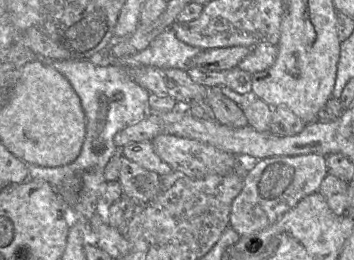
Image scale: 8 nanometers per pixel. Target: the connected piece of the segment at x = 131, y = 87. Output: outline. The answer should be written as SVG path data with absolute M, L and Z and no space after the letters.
M43 59L47 65L50 65L52 68L55 70L59 71L62 75L66 77L66 79L70 82L72 87L74 88L75 92L80 98L82 108L85 113L86 117L86 136L85 140L83 143L83 146L81 148L80 154L77 157L75 161L73 161L70 164L64 165L64 166L59 166L59 167L43 167L43 166L38 166L38 165L33 165L33 164L27 164L28 168L28 173L32 176L33 180L43 180L46 181L47 183L51 184L53 187L54 186L60 186L61 183L67 178L71 176L80 176L83 182L83 188L87 188L91 191L95 191L97 193L97 205L98 205L98 198L101 198L104 200L104 189L106 188L106 183L107 181L104 178L104 168L107 165L107 163L114 157L116 157L120 153L120 149L117 148L114 144L114 136L121 130L125 129L128 126L137 124L141 120L143 120L149 112L148 108L148 96L149 96L149 91L140 86L138 83L136 83L129 75L128 73L128 68L126 67L121 67L121 66L114 66L114 65L107 65L107 66L101 66L94 64L90 62L89 60L54 60L54 59Z

